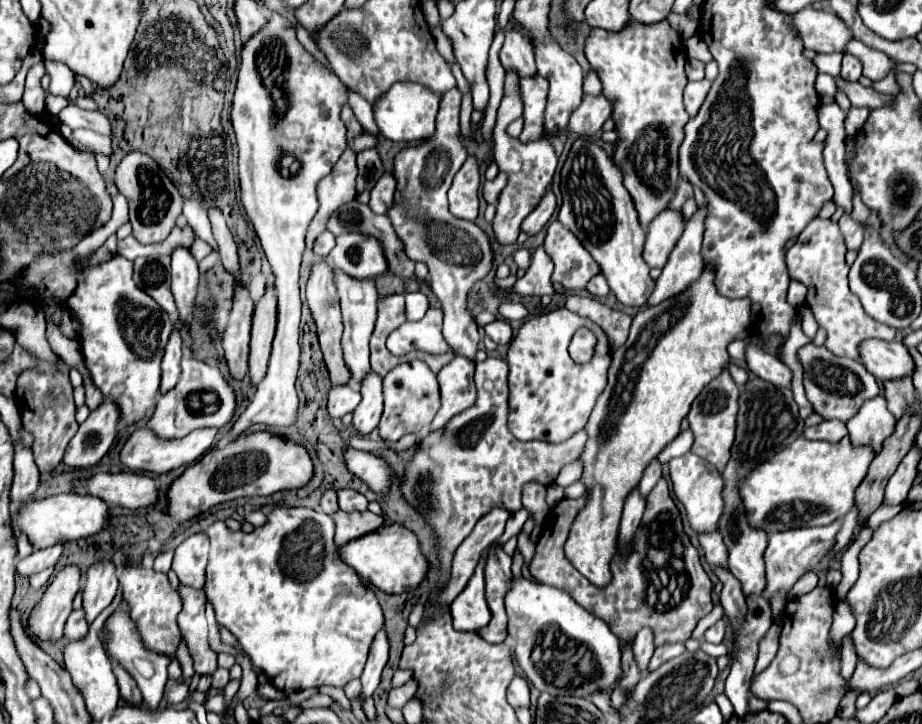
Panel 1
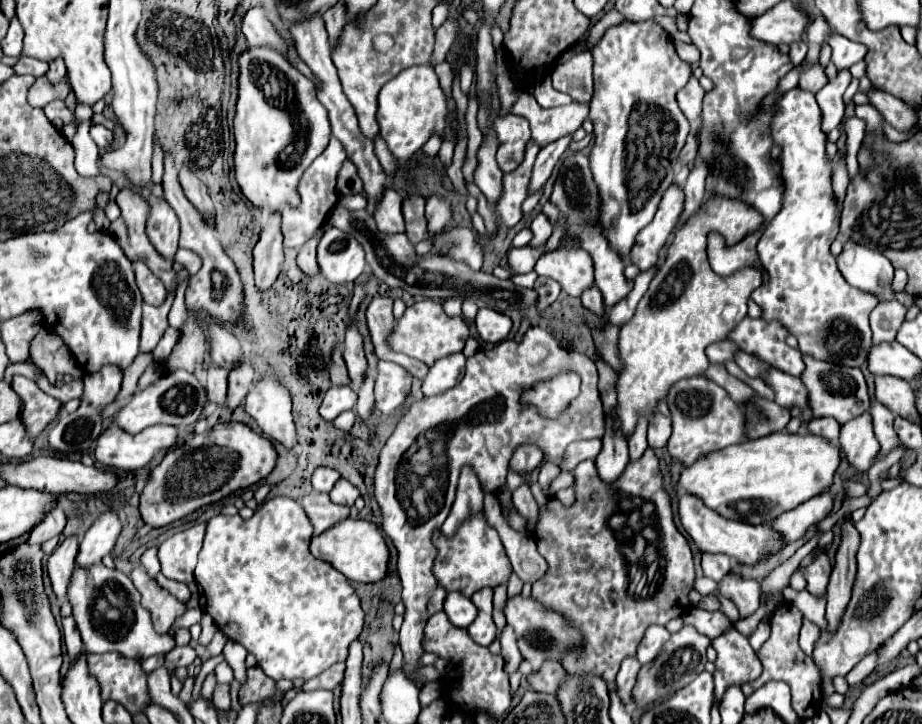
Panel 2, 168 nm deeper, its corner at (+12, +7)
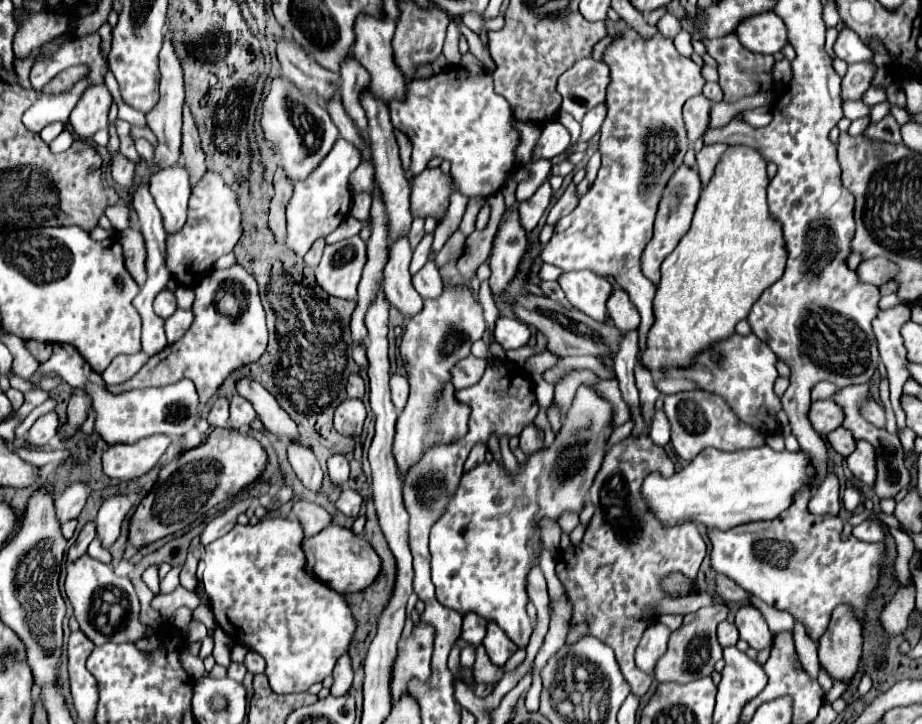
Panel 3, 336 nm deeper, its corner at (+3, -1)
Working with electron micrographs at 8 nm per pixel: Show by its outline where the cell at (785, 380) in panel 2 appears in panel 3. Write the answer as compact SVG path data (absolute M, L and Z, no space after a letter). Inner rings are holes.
M834 400L812 402L810 422L812 422L814 430L818 430L818 434L822 434L822 436L830 434L832 430L842 426L842 420L844 420L842 406L838 406Z

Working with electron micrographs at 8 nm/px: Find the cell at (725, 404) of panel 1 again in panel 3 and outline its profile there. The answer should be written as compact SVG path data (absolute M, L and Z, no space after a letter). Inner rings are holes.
M690 390L690 392L678 392L672 396L664 396L664 414L672 426L670 442L674 450L678 452L678 456L686 462L690 462L694 456L698 456L708 446L726 450L726 452L754 448L760 444L764 446L764 436L756 434L752 426L738 422L730 406L722 402L722 398L718 398L716 394L706 394L704 390Z

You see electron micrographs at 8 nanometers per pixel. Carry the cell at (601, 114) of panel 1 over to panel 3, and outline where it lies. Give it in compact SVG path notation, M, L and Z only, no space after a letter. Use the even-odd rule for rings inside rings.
M552 120L542 128L542 134L532 150L532 158L534 160L538 160L538 158L552 160L554 156L562 154L568 146L570 146L568 130L558 120Z

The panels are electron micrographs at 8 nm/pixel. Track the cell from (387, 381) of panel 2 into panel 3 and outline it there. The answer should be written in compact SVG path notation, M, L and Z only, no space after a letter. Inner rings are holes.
M392 374L390 376L390 394L392 394L392 404L396 406L398 412L402 412L402 406L406 406L410 386L406 382L406 376L402 374Z

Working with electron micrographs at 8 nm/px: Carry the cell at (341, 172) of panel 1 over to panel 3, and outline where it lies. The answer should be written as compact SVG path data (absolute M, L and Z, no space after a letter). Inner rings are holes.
M338 138L334 148L310 172L310 176L294 184L294 194L286 206L286 220L288 220L286 246L292 252L296 252L298 256L304 256L316 238L328 236L330 232L334 232L338 224L348 216L350 202L352 202L352 194L348 188L348 176L360 164L360 160L362 160L360 150L352 142Z

